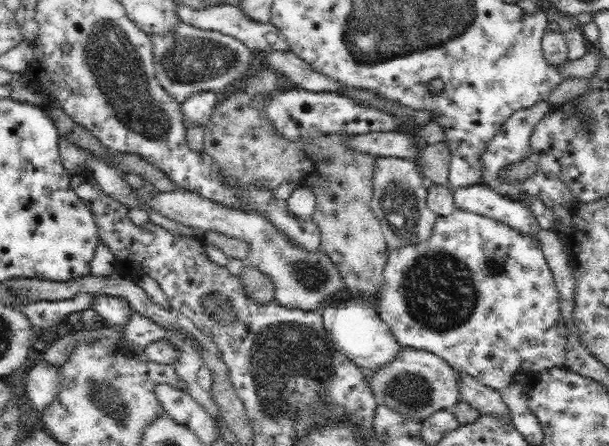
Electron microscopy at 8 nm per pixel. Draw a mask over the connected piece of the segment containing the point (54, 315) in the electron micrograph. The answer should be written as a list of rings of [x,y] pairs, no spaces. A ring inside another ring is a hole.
[[[79,293],[72,299],[29,302],[22,306],[20,311],[25,312],[32,326],[51,328],[58,325],[69,314],[89,309],[95,297],[97,296],[93,294]]]

